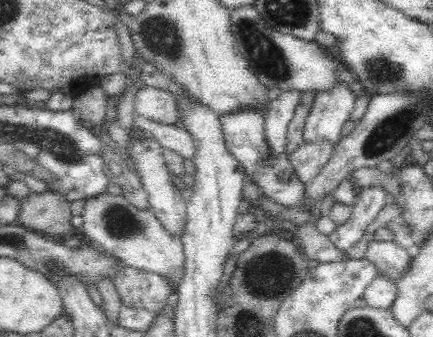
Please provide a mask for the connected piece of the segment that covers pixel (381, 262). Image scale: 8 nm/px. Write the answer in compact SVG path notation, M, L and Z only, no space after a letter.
M373 240L364 256L370 260L379 270L380 274L386 274L394 280L399 280L401 274L411 266L412 251L403 248L396 240Z

